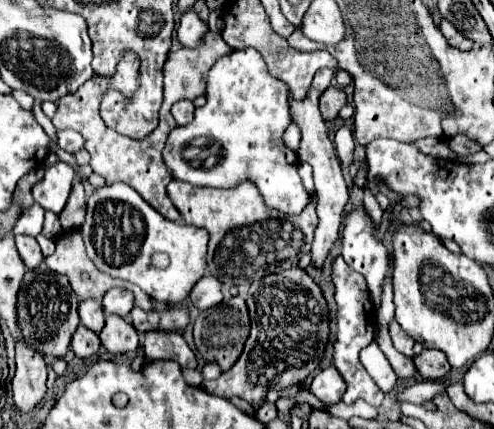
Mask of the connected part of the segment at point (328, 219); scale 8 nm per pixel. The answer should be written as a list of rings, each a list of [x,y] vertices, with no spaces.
[[[323,68],[316,72],[313,78],[313,86],[309,89],[307,97],[303,101],[295,101],[289,98],[289,109],[291,109],[291,119],[293,123],[299,127],[301,131],[301,145],[299,145],[299,159],[309,163],[313,167],[313,181],[315,181],[315,193],[317,193],[317,215],[319,215],[319,225],[315,229],[315,241],[313,241],[313,265],[321,267],[325,257],[329,255],[329,249],[333,247],[335,239],[339,237],[339,225],[343,223],[343,209],[349,201],[349,193],[347,193],[347,185],[345,179],[341,175],[341,167],[339,167],[339,159],[335,155],[335,147],[329,141],[327,135],[327,127],[325,121],[321,117],[319,110],[319,98],[323,91],[327,89],[332,78],[335,76],[336,68]]]

